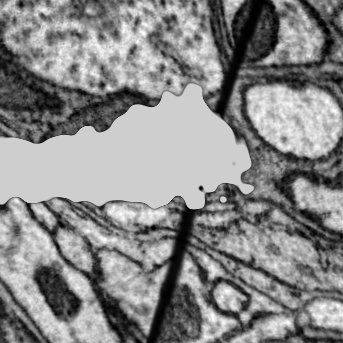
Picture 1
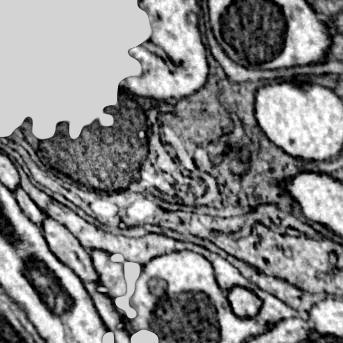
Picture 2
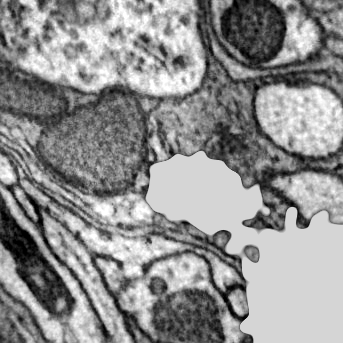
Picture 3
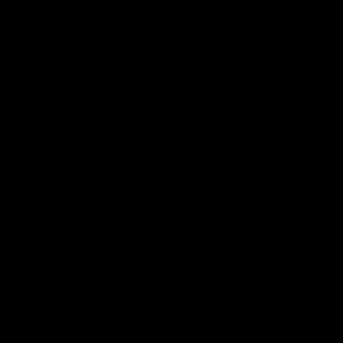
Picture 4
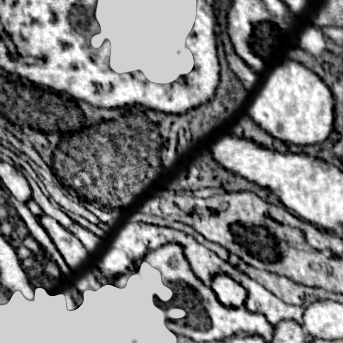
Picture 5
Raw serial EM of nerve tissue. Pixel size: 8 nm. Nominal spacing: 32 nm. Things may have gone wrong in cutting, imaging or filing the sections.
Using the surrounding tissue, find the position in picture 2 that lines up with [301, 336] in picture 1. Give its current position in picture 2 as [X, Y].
[308, 338]

